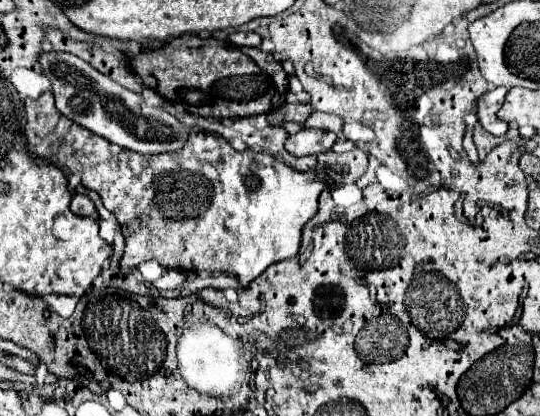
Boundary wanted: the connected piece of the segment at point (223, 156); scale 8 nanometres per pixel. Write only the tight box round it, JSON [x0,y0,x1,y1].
[25,91,325,287]

